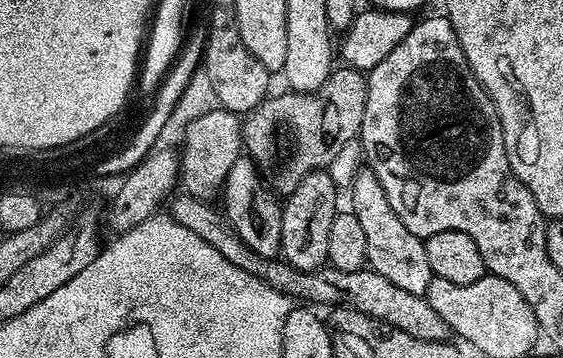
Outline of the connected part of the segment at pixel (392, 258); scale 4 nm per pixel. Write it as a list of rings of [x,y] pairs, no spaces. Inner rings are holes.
[[[361,168],[352,182],[352,206],[350,212],[358,216],[358,224],[366,236],[367,265],[378,276],[386,276],[386,280],[398,284],[405,292],[427,295],[428,285],[433,278],[430,260],[426,256],[424,239],[414,236],[402,220],[398,220],[398,212],[390,208],[390,200],[386,200],[386,192],[382,192],[382,184],[378,184],[378,176],[367,168]]]

